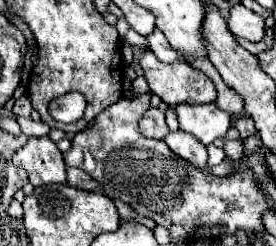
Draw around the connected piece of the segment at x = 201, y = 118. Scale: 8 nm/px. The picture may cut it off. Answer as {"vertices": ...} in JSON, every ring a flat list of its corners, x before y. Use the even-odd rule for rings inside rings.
{"vertices":[[180,104,176,114,180,128,194,134,202,144,212,144,230,130,230,114,222,112,216,104]]}

